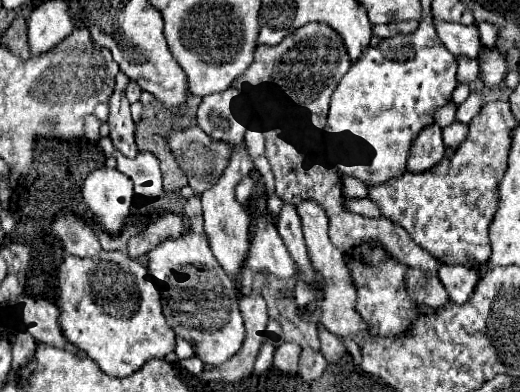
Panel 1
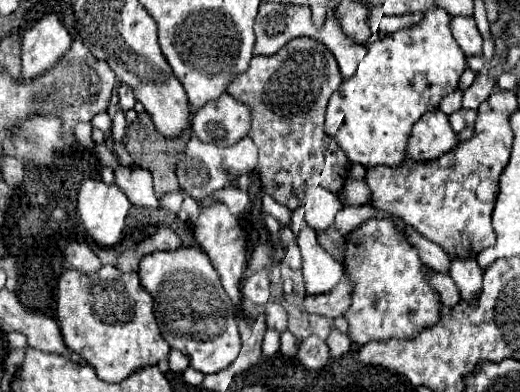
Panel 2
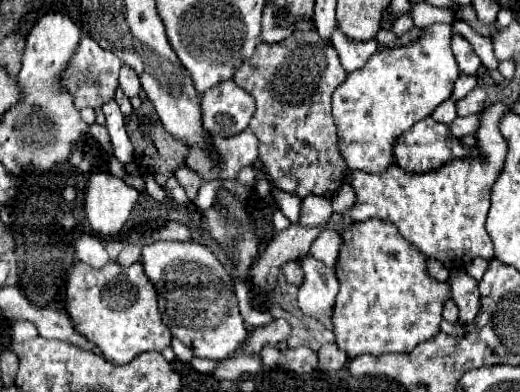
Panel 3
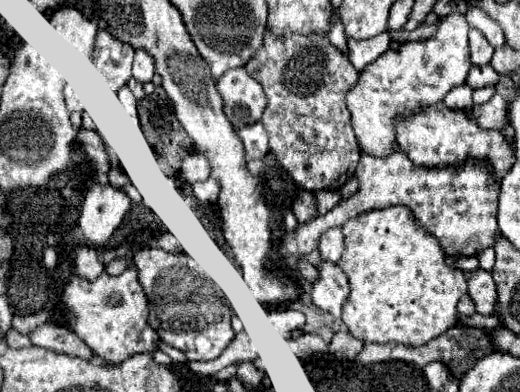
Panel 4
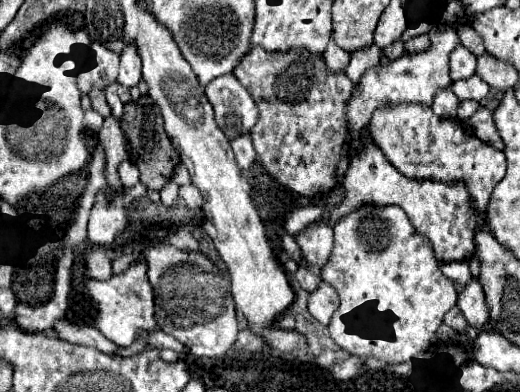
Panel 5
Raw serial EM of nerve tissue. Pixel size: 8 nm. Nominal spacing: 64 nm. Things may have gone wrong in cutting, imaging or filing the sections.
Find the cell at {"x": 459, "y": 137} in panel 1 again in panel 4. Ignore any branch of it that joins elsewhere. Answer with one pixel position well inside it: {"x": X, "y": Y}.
{"x": 494, "y": 115}

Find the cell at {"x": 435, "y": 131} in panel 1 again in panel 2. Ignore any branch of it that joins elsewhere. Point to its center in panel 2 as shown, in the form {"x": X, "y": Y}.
{"x": 432, "y": 137}

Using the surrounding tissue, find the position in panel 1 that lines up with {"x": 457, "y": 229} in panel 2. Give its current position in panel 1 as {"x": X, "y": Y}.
{"x": 452, "y": 239}

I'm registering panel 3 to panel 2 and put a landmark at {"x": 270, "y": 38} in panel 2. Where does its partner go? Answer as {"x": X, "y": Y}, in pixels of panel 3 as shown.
{"x": 275, "y": 28}

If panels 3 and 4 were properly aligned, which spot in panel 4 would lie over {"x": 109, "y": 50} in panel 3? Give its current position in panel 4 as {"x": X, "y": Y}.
{"x": 122, "y": 40}

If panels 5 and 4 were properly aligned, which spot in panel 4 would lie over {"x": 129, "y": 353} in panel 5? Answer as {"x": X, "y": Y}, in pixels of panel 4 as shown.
{"x": 120, "y": 360}

